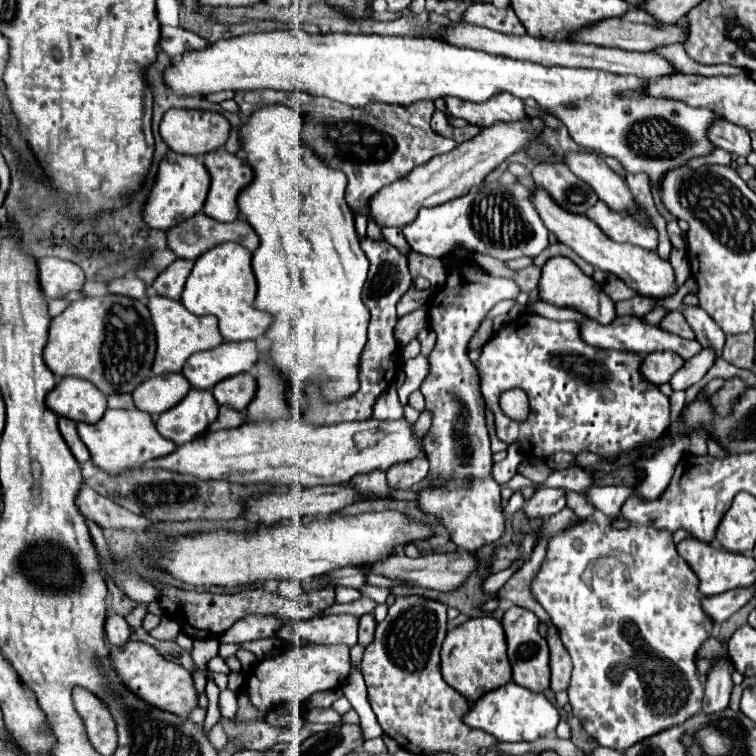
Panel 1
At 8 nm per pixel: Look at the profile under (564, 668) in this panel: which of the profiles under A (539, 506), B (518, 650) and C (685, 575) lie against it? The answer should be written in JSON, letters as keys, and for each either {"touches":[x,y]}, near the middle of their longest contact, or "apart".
{"A":"apart","B":{"touches":[548,662]},"C":{"touches":[565,651]}}

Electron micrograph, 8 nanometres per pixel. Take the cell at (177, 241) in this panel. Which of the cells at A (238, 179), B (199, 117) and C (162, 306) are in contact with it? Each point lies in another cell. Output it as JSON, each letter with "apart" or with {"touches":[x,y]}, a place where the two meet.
{"A":{"touches":[218,219]},"B":"apart","C":"apart"}

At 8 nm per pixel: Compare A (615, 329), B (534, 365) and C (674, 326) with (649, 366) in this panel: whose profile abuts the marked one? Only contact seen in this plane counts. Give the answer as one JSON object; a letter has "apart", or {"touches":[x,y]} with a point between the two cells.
{"A":{"touches":[667,350]},"B":{"touches":[642,375]},"C":"apart"}

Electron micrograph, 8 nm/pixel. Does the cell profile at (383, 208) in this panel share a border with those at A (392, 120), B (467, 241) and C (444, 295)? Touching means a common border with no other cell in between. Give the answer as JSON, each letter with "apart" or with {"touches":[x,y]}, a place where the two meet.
{"A":{"touches":[406,175]},"B":{"touches":[442,203]},"C":"apart"}

